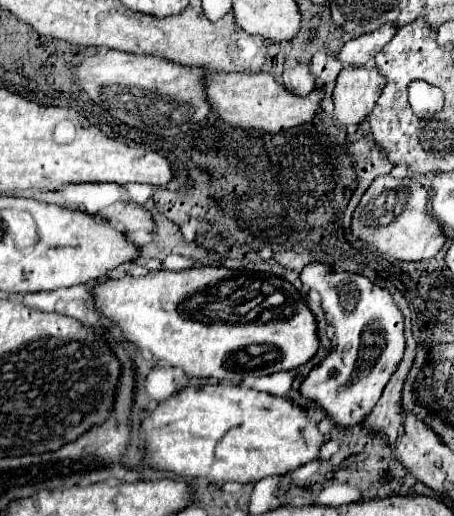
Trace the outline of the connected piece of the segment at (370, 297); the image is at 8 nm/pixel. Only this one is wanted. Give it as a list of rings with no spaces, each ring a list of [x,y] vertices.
[[[309,264],[299,278],[307,290],[319,294],[321,308],[325,314],[331,314],[331,326],[335,328],[331,350],[323,362],[311,368],[299,392],[307,400],[317,402],[337,426],[353,428],[371,414],[387,378],[391,378],[403,356],[403,316],[391,294],[365,276],[333,270],[325,264]]]

